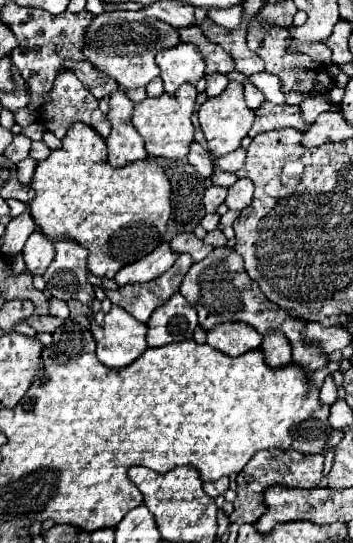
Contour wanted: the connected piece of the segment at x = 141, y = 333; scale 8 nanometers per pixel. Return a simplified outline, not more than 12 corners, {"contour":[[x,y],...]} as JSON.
{"contour":[[117,305],[95,335],[97,359],[131,365],[147,349],[147,325]]}

